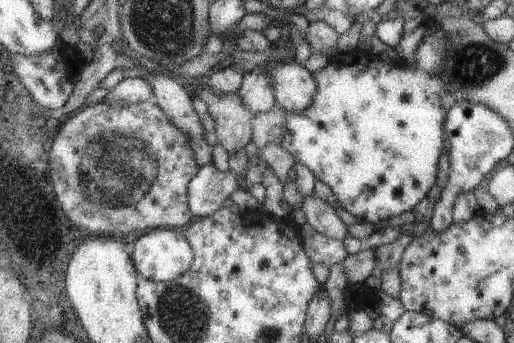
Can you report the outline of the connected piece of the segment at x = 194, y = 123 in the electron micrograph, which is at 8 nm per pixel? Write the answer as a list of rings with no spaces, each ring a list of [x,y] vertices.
[[[157,72],[146,74],[143,78],[152,86],[156,104],[170,118],[170,124],[178,126],[186,138],[190,140],[190,150],[194,152],[194,160],[198,166],[206,166],[213,162],[212,147],[206,142],[206,132],[200,123],[200,117],[194,110],[193,96],[172,77]]]

